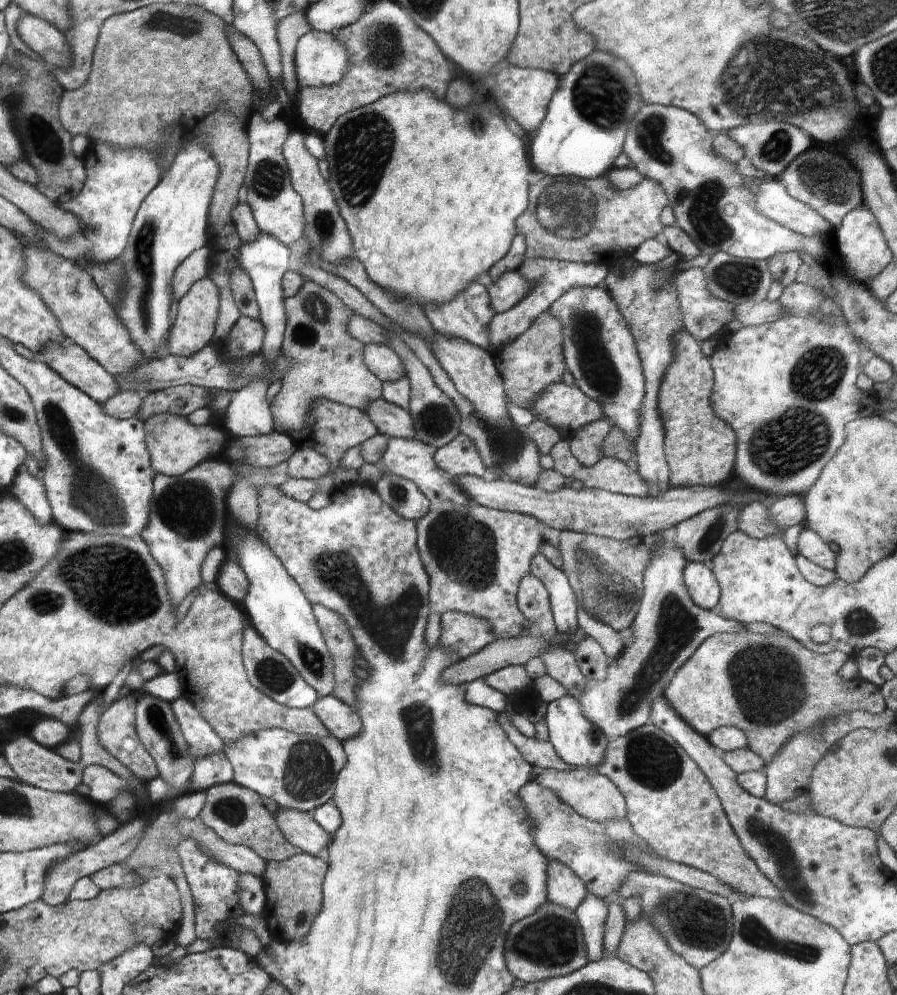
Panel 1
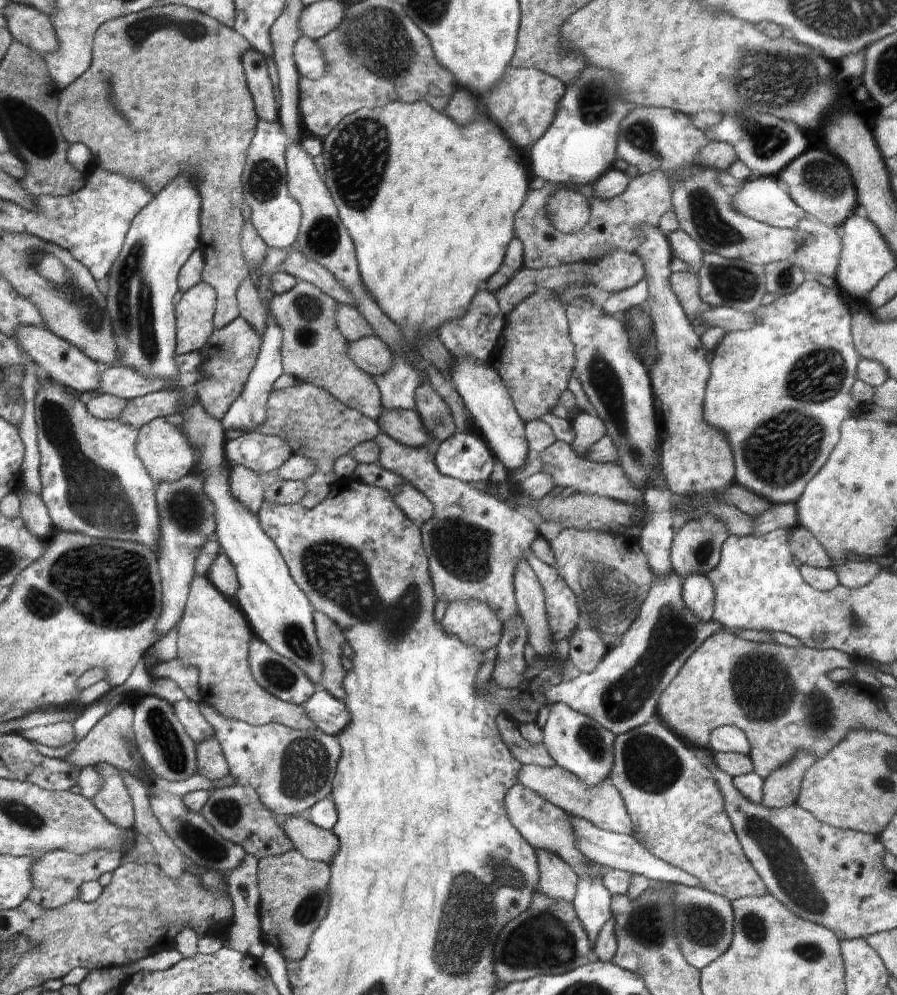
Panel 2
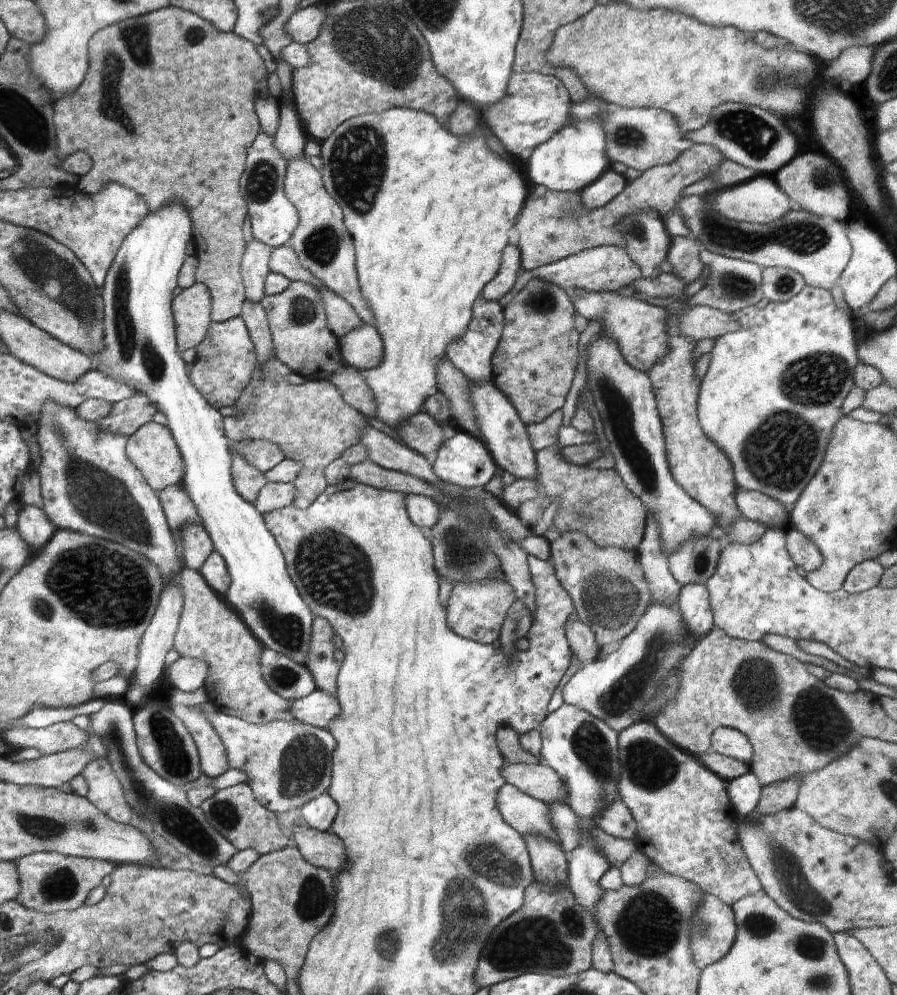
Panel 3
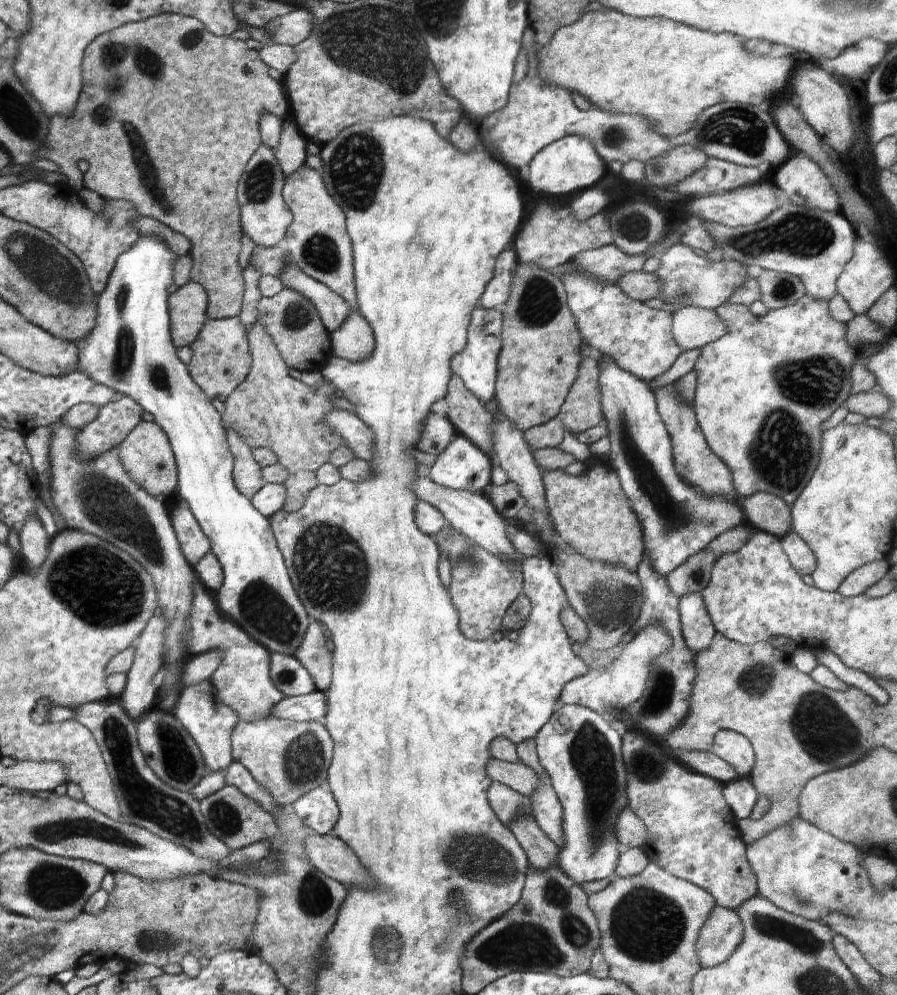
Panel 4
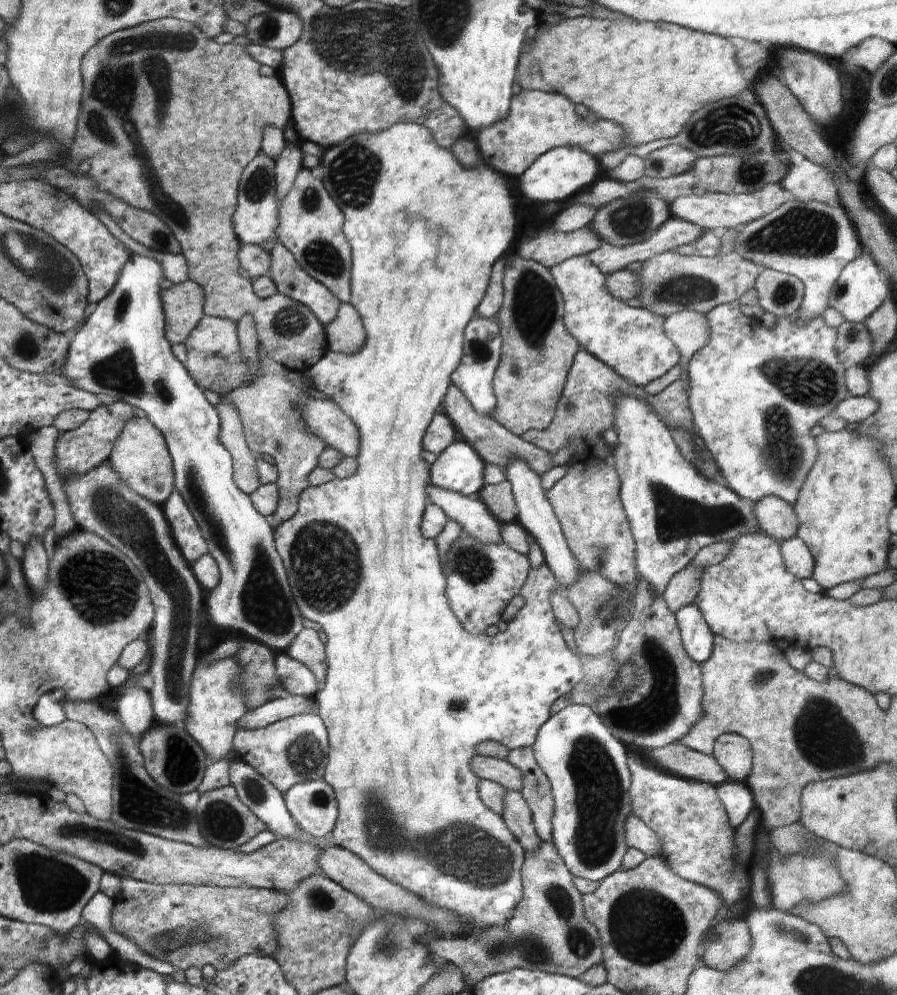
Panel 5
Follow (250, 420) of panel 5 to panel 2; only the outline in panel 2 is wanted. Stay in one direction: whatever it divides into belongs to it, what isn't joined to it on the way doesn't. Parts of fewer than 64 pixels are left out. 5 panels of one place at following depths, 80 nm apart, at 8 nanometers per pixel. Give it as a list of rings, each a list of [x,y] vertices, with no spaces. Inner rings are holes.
[[[244,275],[242,286],[238,292],[237,300],[240,302],[239,316],[248,321],[254,330],[264,336],[266,334],[267,307],[264,296],[260,294],[252,280]],[[308,382],[298,383],[291,388],[279,390],[272,388],[266,406],[266,422],[254,430],[246,430],[246,432],[230,430],[226,433],[226,437],[232,440],[241,434],[251,432],[278,436],[288,444],[293,455],[306,456],[316,462],[316,470],[306,480],[302,480],[302,484],[306,486],[306,492],[299,504],[306,509],[313,508],[318,502],[324,500],[326,494],[330,492],[330,488],[339,482],[332,470],[336,458],[349,455],[354,446],[374,441],[374,438],[381,434],[376,421],[370,420],[360,414],[358,410],[353,410],[342,402],[338,402],[324,388],[308,384]]]

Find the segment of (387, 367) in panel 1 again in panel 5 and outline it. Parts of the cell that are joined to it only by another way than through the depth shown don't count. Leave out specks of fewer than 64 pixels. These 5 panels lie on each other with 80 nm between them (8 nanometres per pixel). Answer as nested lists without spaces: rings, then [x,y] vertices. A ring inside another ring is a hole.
[[[341,302],[336,318],[324,328],[330,351],[351,355],[361,351],[366,342],[362,319],[350,303]]]

